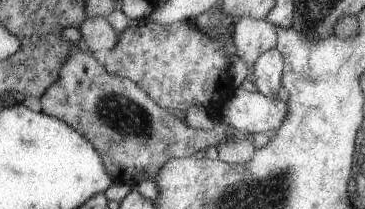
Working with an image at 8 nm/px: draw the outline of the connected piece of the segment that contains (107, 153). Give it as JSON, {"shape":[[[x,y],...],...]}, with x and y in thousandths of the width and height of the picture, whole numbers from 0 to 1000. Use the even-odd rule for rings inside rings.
{"shape":[[[219,220],[192,244],[178,306],[167,316],[159,383],[137,407],[107,469],[112,541],[164,569],[252,684],[258,713],[277,737],[279,770],[290,789],[290,828],[301,837],[307,871],[373,890],[389,866],[419,861],[433,809],[444,809],[455,770],[477,756],[515,756],[540,722],[589,703],[592,684],[608,684],[619,665],[611,593],[597,593],[597,608],[581,627],[553,627],[477,569],[455,517],[433,512],[430,493],[411,474],[408,455],[373,397],[293,349],[274,273]]]}

